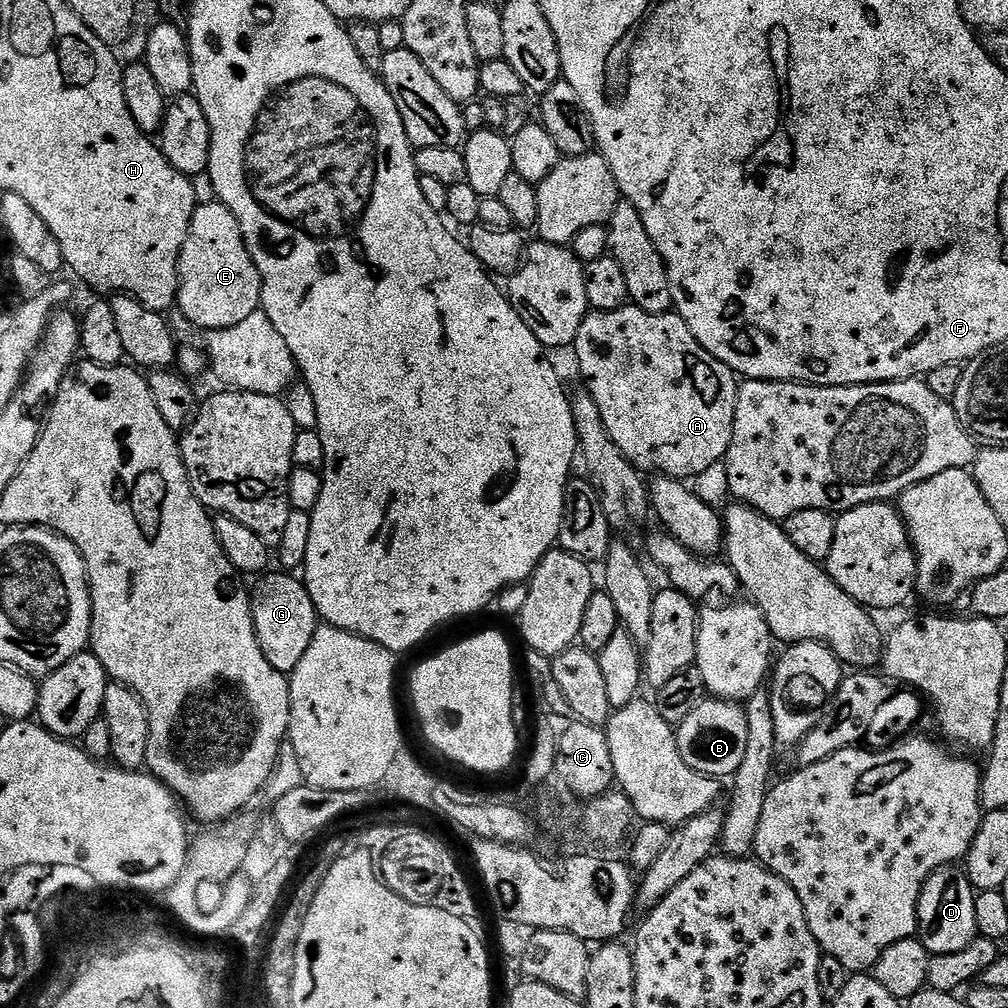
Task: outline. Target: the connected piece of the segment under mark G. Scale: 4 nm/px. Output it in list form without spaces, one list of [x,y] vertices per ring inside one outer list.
[[[284,570],[269,571],[255,581],[256,589],[251,589],[252,621],[262,654],[274,670],[290,674],[302,662],[302,654],[314,638],[318,627],[316,607],[310,598],[303,579],[294,577]]]

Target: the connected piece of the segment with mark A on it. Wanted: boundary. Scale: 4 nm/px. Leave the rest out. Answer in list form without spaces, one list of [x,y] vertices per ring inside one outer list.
[[[635,306],[615,308],[609,312],[589,311],[576,335],[574,351],[576,351],[576,360],[580,363],[580,372],[584,375],[585,382],[588,383],[585,384],[586,390],[592,395],[598,406],[598,414],[602,414],[602,422],[610,434],[610,438],[614,438],[614,446],[618,446],[618,450],[622,450],[622,454],[637,468],[648,474],[663,474],[674,476],[677,480],[687,481],[689,478],[701,476],[703,472],[710,470],[710,466],[723,461],[724,455],[728,453],[730,438],[734,434],[734,410],[736,409],[738,377],[732,369],[727,368],[721,360],[713,358],[696,341],[690,326],[686,326],[684,319],[677,316],[675,311],[664,314],[650,314]]]

